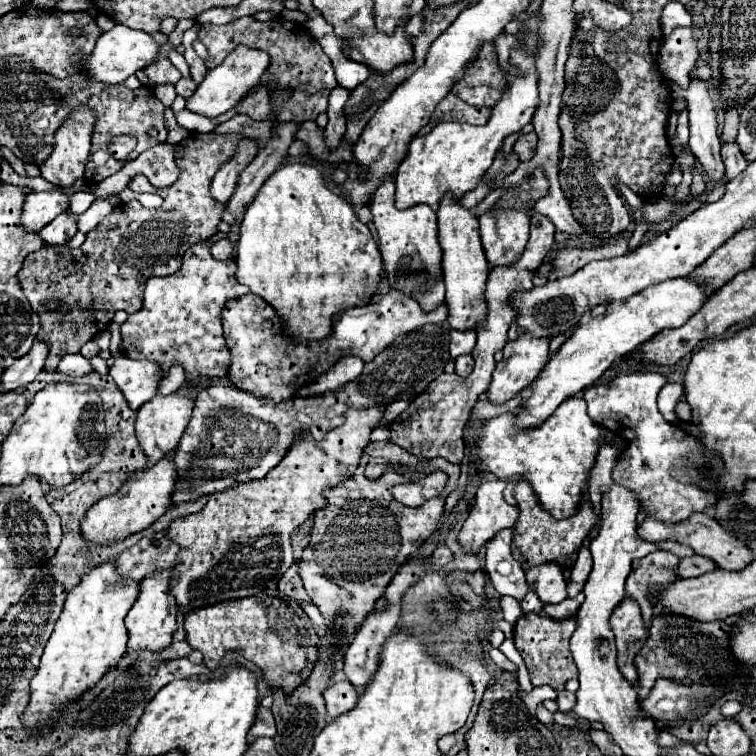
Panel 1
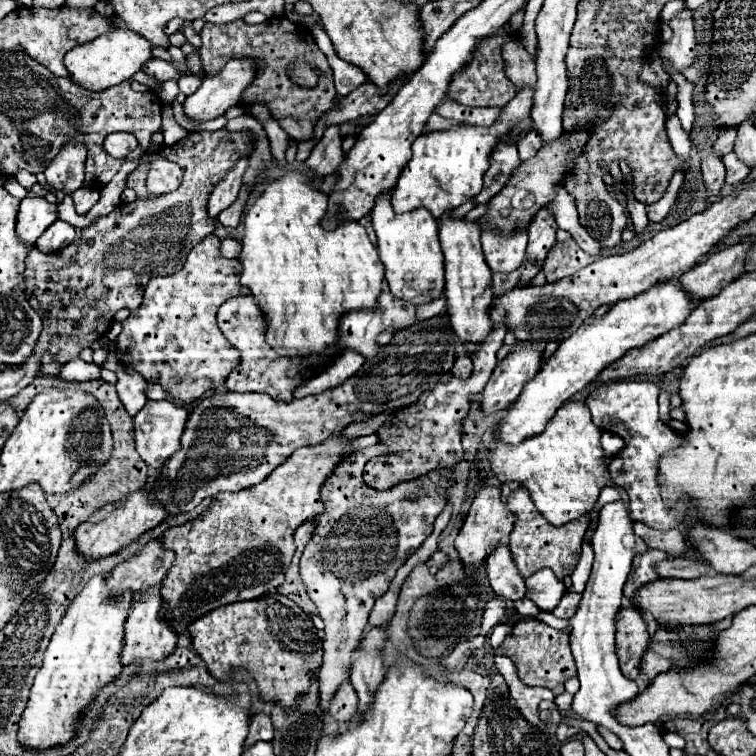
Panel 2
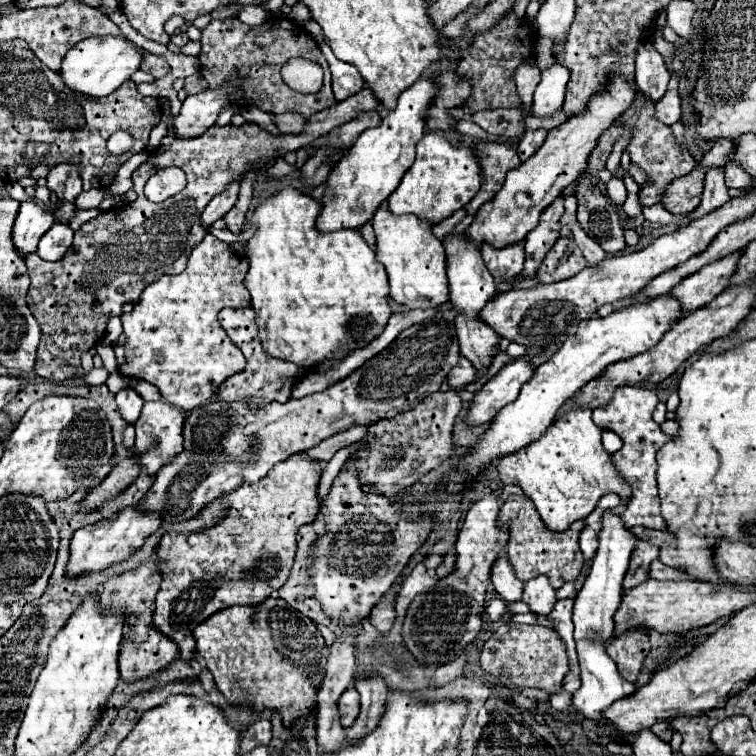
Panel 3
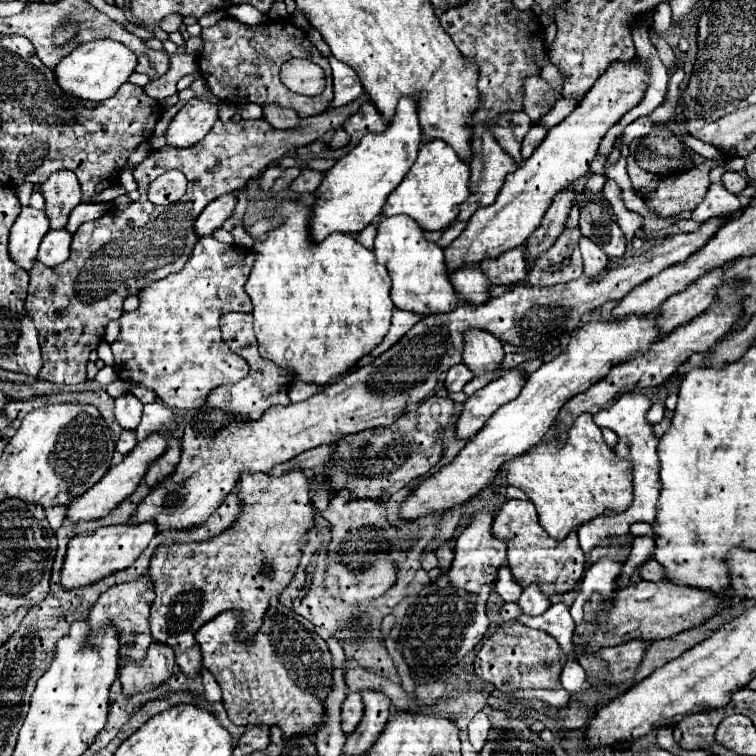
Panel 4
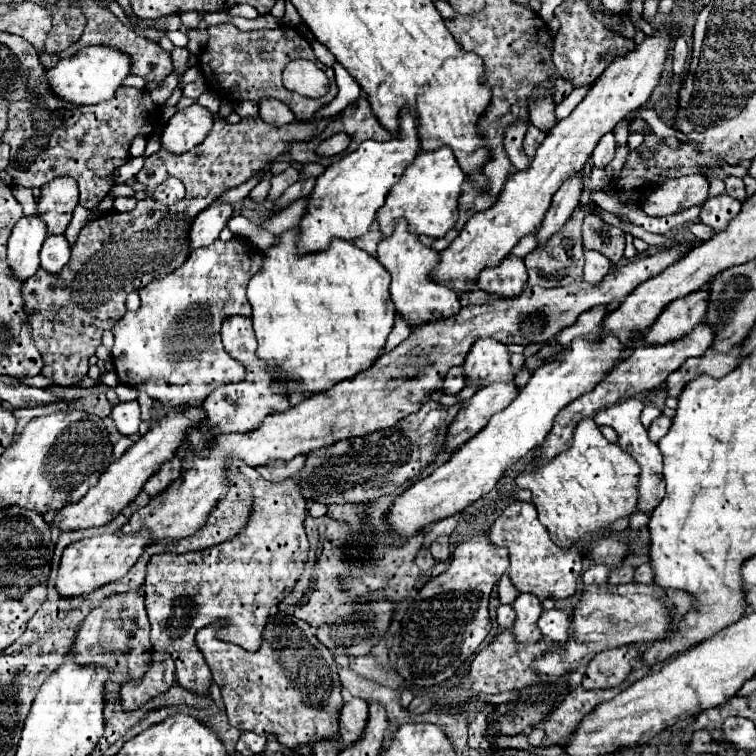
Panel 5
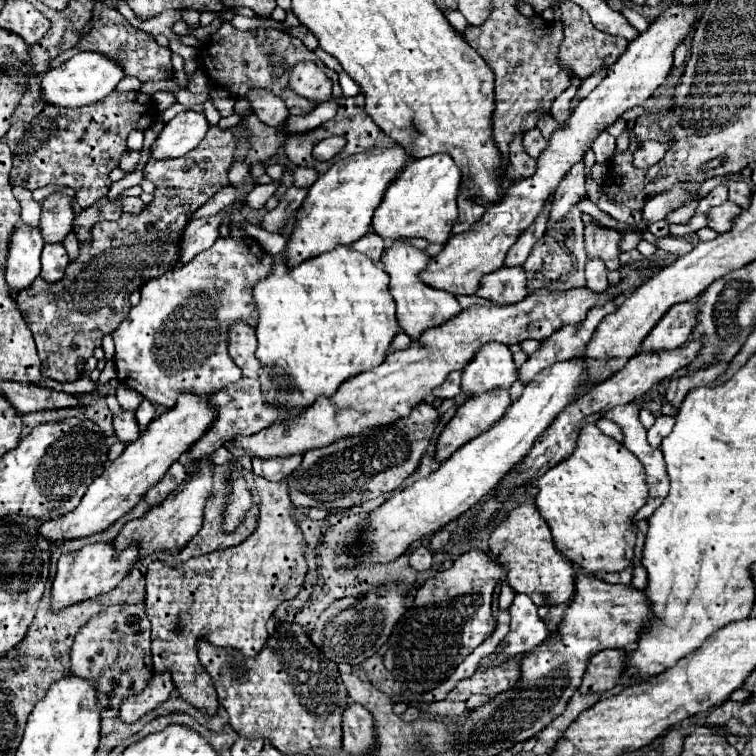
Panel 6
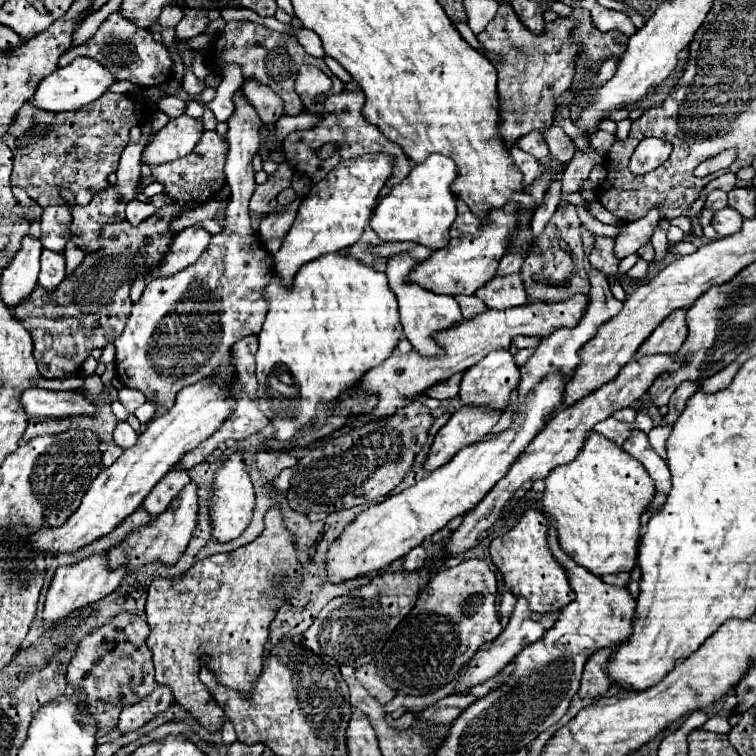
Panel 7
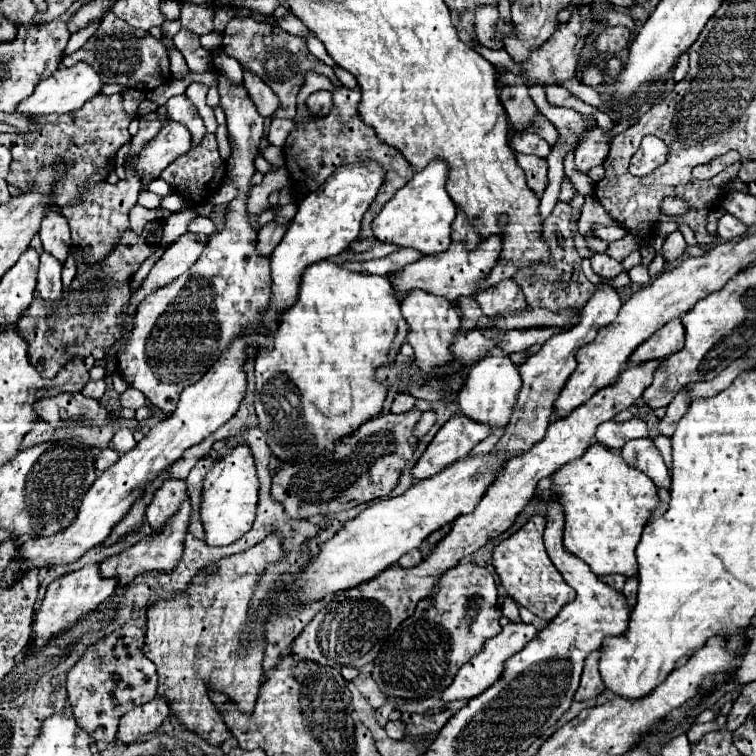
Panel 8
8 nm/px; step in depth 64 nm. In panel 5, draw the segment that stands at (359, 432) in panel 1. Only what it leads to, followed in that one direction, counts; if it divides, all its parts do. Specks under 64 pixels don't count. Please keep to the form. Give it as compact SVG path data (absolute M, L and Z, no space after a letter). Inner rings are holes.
M240 464L238 468L246 474L246 478L250 480L250 486L254 488L254 510L244 532L232 538L230 542L224 542L220 546L202 550L202 552L188 552L182 556L156 554L148 562L148 572L144 582L146 610L152 624L150 638L152 638L154 660L172 658L176 666L176 682L188 692L194 692L198 696L208 694L212 674L202 653L196 648L196 642L194 642L196 632L210 624L224 622L224 628L218 632L220 640L238 644L248 652L256 652L264 640L264 626L268 622L270 608L278 606L294 590L296 582L302 576L304 564L308 560L308 538L304 532L304 518L308 516L308 512L306 512L306 500L302 498L296 486L296 480L288 478L274 484L264 480L248 464Z

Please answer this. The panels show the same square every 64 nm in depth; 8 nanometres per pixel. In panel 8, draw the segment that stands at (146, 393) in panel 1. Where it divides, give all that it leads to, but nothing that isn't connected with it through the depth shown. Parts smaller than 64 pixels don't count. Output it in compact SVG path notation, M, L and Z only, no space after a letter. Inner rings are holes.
M120 428L116 434L114 434L114 438L112 438L112 448L116 450L116 452L120 452L120 454L126 454L130 448L134 448L134 438L132 438L132 432L130 430L126 430L126 428Z

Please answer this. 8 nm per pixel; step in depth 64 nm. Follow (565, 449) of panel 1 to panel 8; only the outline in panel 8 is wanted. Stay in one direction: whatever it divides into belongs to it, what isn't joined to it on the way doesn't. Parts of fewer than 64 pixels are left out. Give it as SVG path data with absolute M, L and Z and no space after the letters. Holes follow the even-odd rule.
M592 444L586 454L552 476L552 492L562 492L556 500L564 506L566 528L564 548L584 560L596 576L638 574L634 548L654 510L660 506L656 486L640 470L630 468L618 452Z

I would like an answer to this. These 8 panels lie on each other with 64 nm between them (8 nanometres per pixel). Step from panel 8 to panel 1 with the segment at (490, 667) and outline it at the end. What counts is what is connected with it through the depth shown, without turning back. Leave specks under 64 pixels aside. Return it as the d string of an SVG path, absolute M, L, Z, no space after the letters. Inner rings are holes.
M554 562L526 570L526 580L542 604L558 604L566 598L564 572Z

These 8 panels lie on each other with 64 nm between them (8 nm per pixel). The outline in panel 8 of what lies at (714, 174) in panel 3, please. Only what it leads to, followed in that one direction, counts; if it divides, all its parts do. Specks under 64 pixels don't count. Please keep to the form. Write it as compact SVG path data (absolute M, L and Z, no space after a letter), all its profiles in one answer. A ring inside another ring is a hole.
M724 214L718 222L718 236L722 240L732 240L732 238L738 238L742 234L746 234L746 224L742 224L738 218L734 218L732 214Z

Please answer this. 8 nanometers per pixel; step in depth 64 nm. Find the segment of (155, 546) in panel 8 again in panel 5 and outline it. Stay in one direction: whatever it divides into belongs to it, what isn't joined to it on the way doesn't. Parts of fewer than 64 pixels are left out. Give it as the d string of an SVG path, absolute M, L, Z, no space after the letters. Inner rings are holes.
M682 242L682 244L678 244L678 246L670 248L670 250L662 250L662 252L654 254L654 256L640 256L636 260L630 260L620 270L610 272L604 278L604 282L598 284L598 286L588 284L588 282L578 282L578 284L560 286L560 288L542 288L542 286L530 288L528 286L516 298L494 300L492 304L484 304L484 306L470 304L470 306L462 308L458 314L454 314L454 316L450 316L446 320L422 324L422 326L412 330L408 340L404 340L392 352L382 354L378 358L378 362L374 366L370 366L368 370L362 370L356 376L338 382L336 386L332 386L328 390L328 394L322 392L322 394L310 396L310 398L302 400L298 406L294 406L294 408L290 408L286 412L278 412L278 414L266 416L262 426L258 430L254 430L254 432L248 432L248 434L222 434L222 436L216 436L216 442L208 444L206 440L212 438L208 434L210 426L208 426L208 422L202 422L200 426L190 430L190 436L188 436L190 452L182 460L182 476L180 476L180 480L172 482L166 492L162 492L156 498L152 498L148 506L144 506L142 510L134 512L130 516L130 520L120 530L122 530L122 534L134 534L134 532L148 530L150 532L150 544L156 544L160 540L182 540L186 536L192 536L194 532L198 532L206 524L208 514L214 508L214 504L220 500L220 496L226 494L228 482L224 480L224 472L226 472L228 462L232 458L240 458L240 460L244 460L250 466L262 466L262 464L268 464L268 462L274 462L274 460L292 460L298 454L308 454L312 450L330 446L330 444L334 444L338 440L344 440L344 438L364 436L368 432L390 428L392 424L396 424L398 420L406 418L408 414L418 412L422 402L430 394L434 394L436 390L442 388L442 382L444 382L444 376L448 374L448 370L454 368L454 366L462 366L464 364L466 352L470 352L470 344L474 344L474 340L478 340L478 336L486 336L486 338L492 336L494 340L498 340L502 344L522 344L522 346L526 346L530 342L548 344L554 336L558 336L560 330L572 326L582 312L586 312L586 310L590 310L594 306L600 306L600 304L622 302L634 288L638 288L648 278L652 278L652 276L660 274L662 270L666 270L670 264L680 260L690 248L692 248L690 244Z

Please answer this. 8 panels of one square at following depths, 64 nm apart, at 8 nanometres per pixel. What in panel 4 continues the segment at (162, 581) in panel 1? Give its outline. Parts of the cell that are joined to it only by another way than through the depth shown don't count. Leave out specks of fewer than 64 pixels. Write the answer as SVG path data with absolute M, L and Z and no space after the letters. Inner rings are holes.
M152 642L146 658L140 664L126 664L120 668L120 684L126 698L132 698L140 692L148 692L164 684L174 672L174 650Z

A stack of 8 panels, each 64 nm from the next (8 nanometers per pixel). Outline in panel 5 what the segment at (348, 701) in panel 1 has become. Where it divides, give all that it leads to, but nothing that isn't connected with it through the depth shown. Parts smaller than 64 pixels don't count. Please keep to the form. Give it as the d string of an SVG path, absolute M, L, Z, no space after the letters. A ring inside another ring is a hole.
M352 698L344 704L340 712L340 738L344 744L350 744L350 740L358 740L358 732L366 728L366 702L360 698Z

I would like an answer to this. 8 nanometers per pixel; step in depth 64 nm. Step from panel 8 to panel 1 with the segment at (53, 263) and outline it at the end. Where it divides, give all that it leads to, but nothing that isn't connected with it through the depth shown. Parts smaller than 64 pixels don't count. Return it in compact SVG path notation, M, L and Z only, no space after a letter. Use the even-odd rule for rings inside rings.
M62 212L46 228L40 230L40 238L48 246L62 246L62 244L68 244L68 240L72 240L72 236L76 232L78 232L78 228L76 228L74 216Z

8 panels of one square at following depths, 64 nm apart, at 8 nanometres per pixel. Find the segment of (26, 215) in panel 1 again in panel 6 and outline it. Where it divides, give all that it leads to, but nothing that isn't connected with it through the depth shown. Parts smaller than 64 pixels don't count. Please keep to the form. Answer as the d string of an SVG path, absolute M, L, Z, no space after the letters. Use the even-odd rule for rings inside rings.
M22 226L12 234L10 240L10 252L8 252L8 262L6 262L6 284L14 288L14 294L18 294L22 288L28 288L40 274L40 252L44 248L44 238L38 228L32 226Z

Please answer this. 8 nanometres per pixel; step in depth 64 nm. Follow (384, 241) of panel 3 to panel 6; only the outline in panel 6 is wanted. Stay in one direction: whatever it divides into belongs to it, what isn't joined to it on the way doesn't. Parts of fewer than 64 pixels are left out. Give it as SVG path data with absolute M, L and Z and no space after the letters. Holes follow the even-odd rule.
M394 240L392 246L386 248L382 254L382 268L390 276L390 294L396 300L400 328L412 340L418 340L418 336L422 336L422 332L426 332L426 328L434 328L438 324L444 324L446 320L454 318L462 310L458 300L454 298L454 294L430 288L418 278L418 274L426 268L428 260L430 258L422 250L410 246L406 240Z

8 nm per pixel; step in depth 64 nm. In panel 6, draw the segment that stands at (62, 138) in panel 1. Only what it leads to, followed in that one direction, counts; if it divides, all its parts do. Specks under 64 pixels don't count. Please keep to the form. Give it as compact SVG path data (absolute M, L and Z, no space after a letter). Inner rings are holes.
M54 192L48 200L42 202L40 232L44 242L64 242L66 234L72 230L72 200L62 192Z

